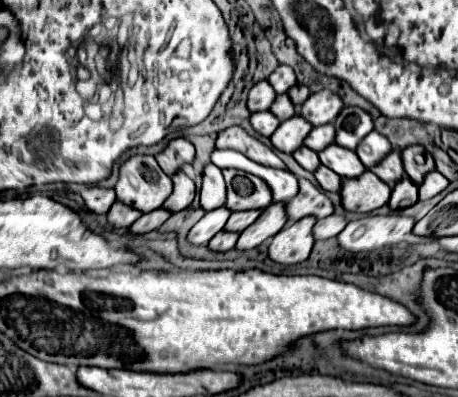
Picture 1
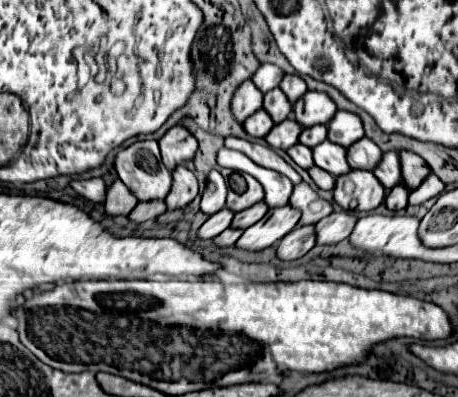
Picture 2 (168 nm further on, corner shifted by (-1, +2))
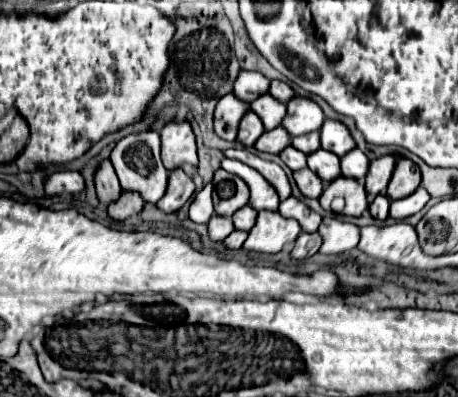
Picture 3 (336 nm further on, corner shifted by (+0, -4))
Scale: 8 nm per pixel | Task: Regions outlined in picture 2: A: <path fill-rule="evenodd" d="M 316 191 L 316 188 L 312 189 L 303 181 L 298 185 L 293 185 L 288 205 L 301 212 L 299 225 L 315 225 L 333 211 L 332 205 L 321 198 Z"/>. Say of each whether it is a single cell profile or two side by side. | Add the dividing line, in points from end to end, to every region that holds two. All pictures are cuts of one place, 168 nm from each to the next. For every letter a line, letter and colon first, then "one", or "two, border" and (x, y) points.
A: one

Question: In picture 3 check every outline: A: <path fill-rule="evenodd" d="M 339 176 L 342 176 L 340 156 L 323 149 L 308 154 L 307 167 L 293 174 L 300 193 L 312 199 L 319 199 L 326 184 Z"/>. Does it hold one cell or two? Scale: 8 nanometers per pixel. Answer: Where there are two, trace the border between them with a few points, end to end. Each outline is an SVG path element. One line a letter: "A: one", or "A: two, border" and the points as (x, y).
A: two, border (307, 168), (317, 176), (325, 185)

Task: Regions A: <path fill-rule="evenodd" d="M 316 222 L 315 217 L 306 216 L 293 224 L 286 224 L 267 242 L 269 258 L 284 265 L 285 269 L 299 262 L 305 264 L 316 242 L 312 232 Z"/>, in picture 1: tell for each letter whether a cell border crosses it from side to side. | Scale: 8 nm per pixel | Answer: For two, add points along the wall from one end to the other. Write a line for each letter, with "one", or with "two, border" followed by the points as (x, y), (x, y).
A: one

